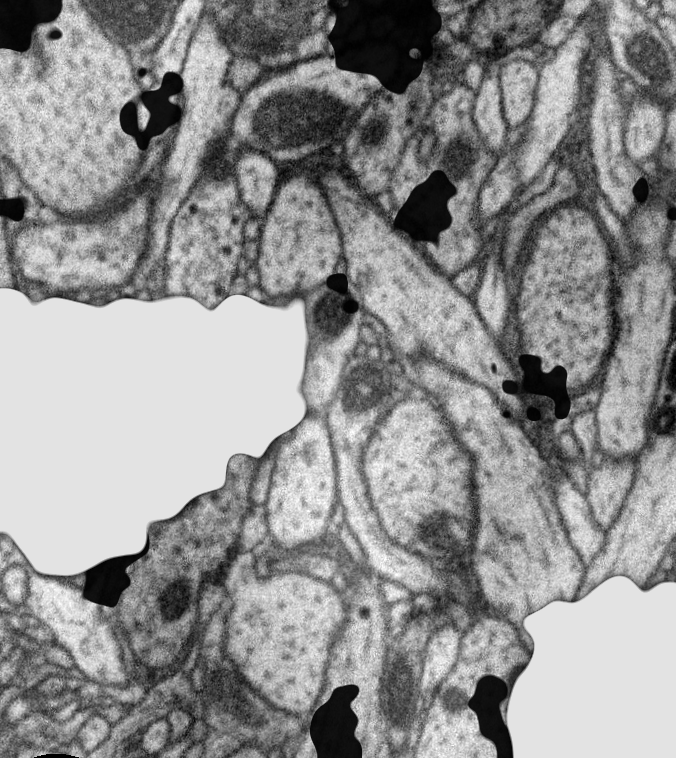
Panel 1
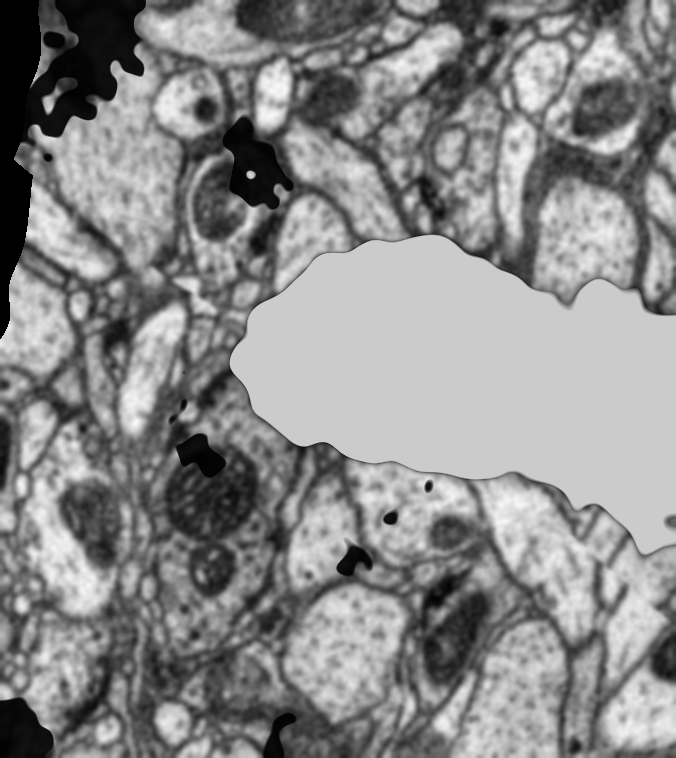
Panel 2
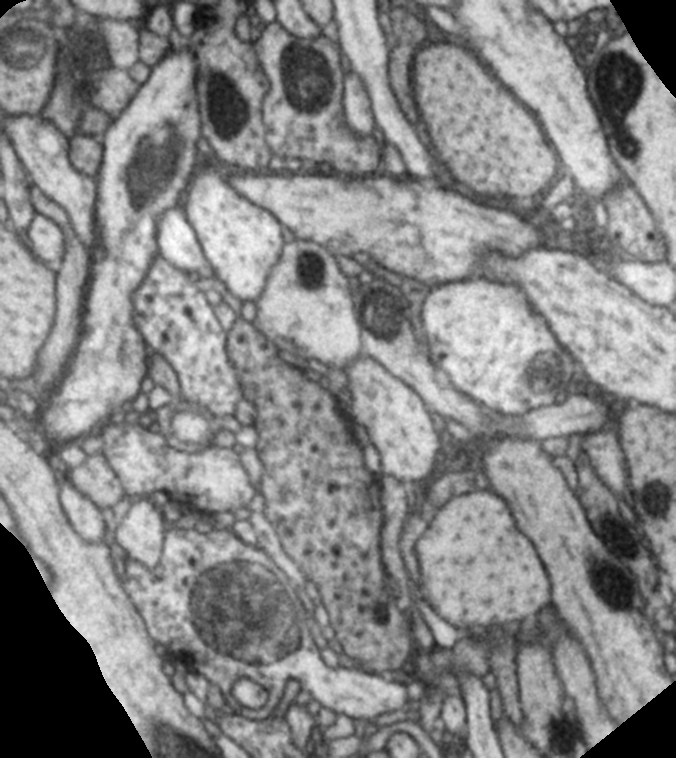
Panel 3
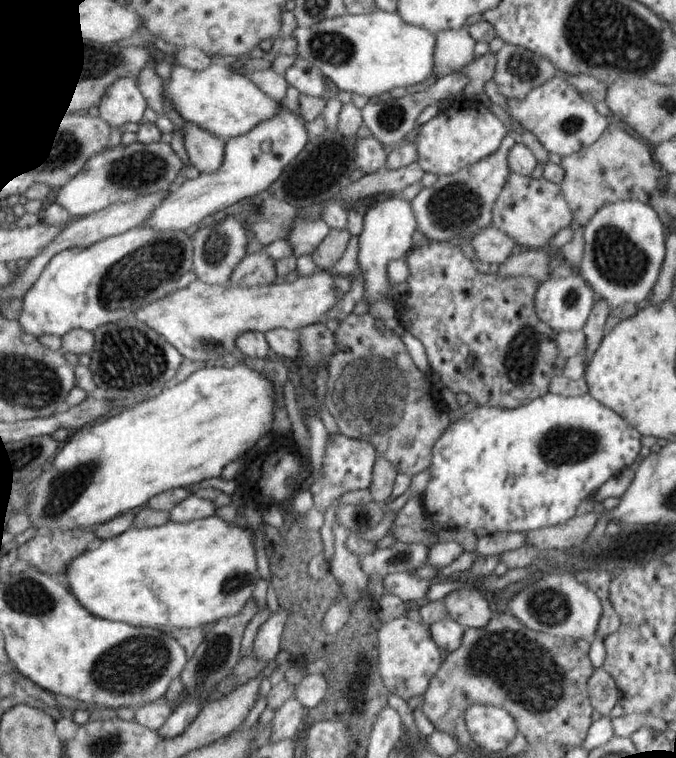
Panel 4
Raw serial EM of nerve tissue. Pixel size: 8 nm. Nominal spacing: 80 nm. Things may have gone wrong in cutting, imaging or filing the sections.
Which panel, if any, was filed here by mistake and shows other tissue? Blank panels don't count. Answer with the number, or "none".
4

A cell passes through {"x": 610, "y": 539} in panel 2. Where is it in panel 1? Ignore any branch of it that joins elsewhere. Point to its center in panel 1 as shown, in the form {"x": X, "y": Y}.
{"x": 609, "y": 485}

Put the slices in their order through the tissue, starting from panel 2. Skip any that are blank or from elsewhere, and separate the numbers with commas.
2, 1, 3

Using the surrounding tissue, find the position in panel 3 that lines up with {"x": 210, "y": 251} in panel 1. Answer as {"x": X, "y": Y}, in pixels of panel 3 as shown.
{"x": 178, "y": 313}

